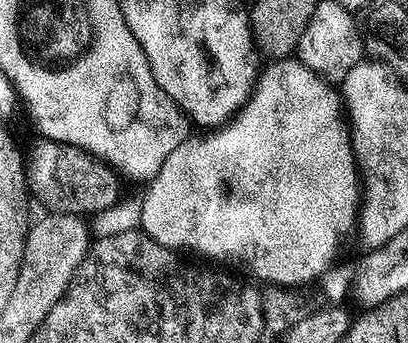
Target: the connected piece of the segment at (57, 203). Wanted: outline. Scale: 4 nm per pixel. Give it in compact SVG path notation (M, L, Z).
M52 141L41 143L27 159L27 187L32 198L34 195L43 206L49 207L45 209L58 215L93 217L99 211L116 206L122 198L122 180L108 163L77 147Z

